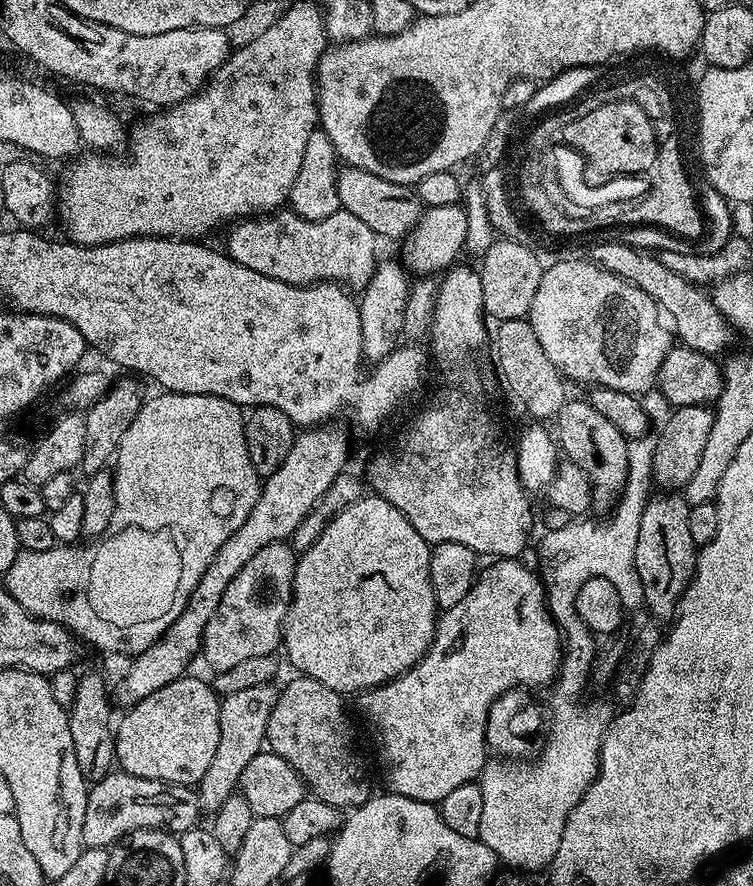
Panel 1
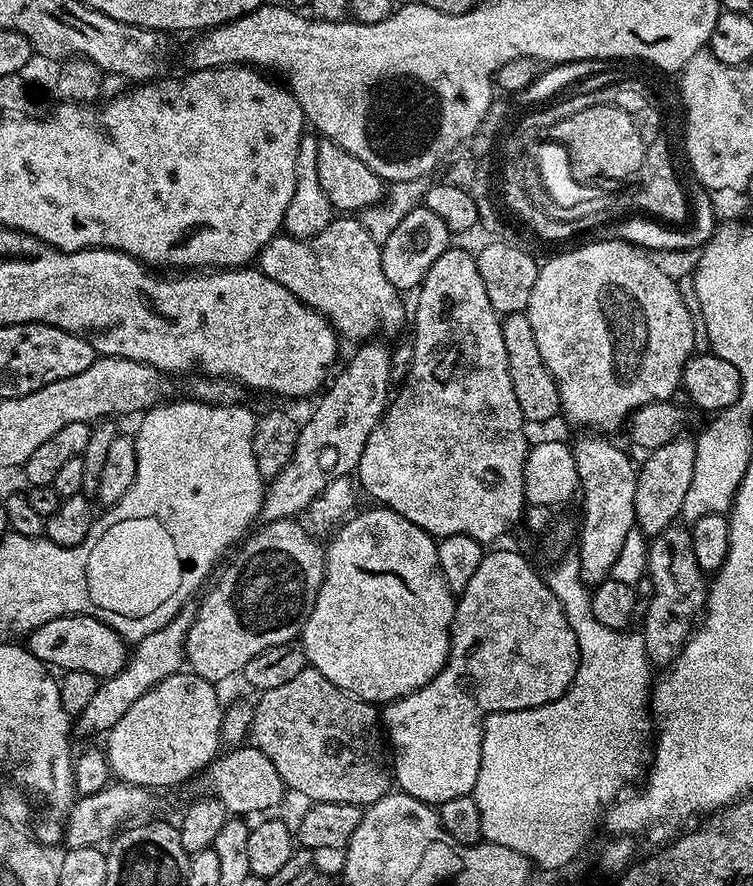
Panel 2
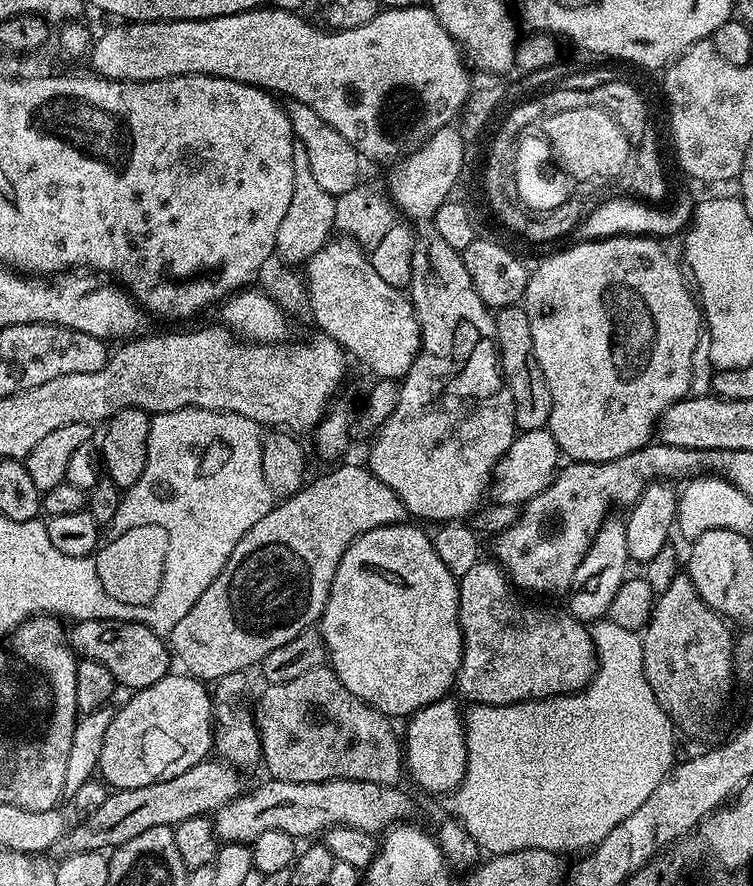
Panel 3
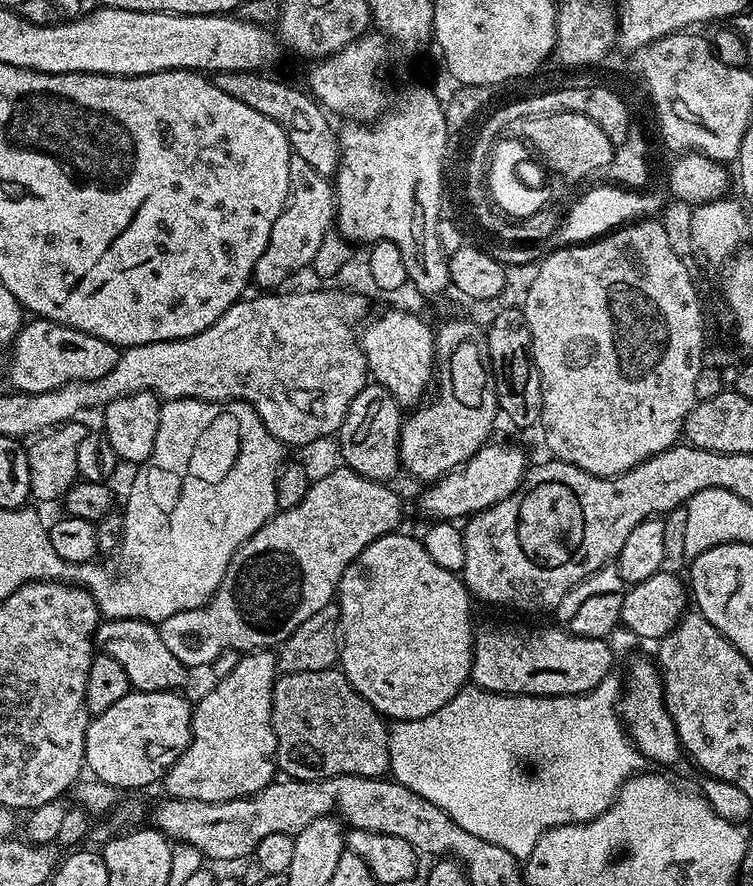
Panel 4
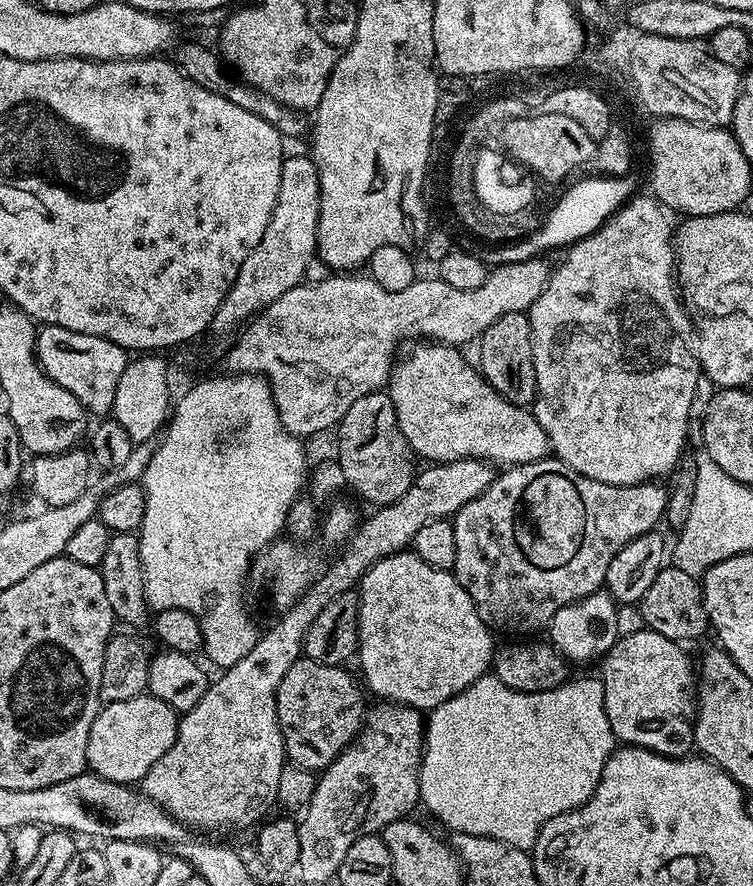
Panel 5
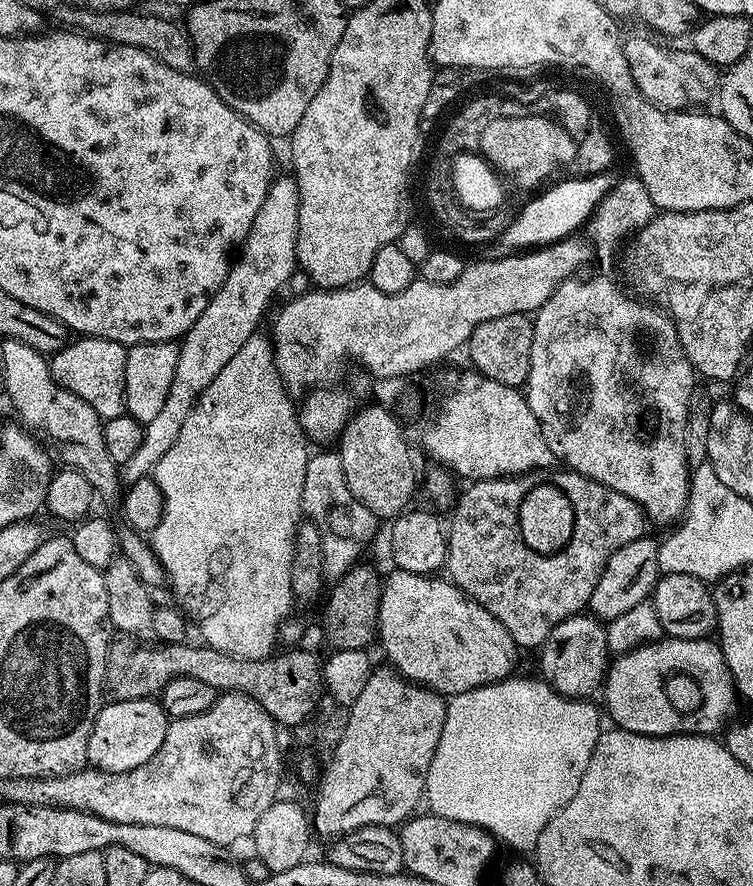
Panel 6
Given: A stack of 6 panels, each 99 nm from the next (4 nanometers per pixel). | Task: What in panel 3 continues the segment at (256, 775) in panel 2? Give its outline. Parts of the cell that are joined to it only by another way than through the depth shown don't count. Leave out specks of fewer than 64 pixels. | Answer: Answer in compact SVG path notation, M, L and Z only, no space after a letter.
M209 758L190 766L190 770L174 778L159 780L150 786L109 791L106 802L102 802L98 810L87 813L81 819L84 821L80 826L73 825L67 835L52 847L51 855L63 858L83 852L104 852L130 842L130 838L138 838L138 834L145 830L154 830L154 826L172 828L186 818L215 812L245 791L246 785L240 776L243 776L241 769L234 768L219 758Z

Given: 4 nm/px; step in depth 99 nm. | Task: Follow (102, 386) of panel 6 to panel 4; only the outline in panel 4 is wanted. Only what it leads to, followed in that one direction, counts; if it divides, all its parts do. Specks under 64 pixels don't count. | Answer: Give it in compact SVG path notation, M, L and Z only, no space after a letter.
M32 318L27 321L10 345L12 357L8 360L8 376L17 393L49 392L64 384L83 380L97 380L120 361L121 349L94 334L55 324L52 320Z

